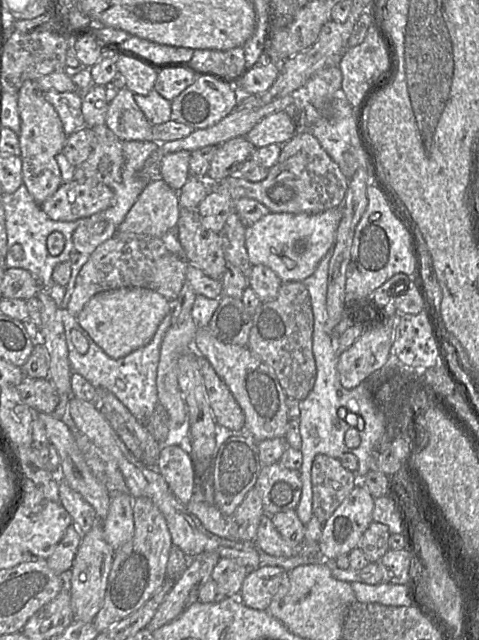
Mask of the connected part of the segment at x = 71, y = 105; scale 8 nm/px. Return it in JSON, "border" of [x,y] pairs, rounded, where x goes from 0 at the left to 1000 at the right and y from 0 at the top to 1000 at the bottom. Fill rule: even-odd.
{"border":[[[100,141],[90,147],[96,158],[117,172],[140,213],[180,198],[169,172],[173,150],[167,144]]]}

